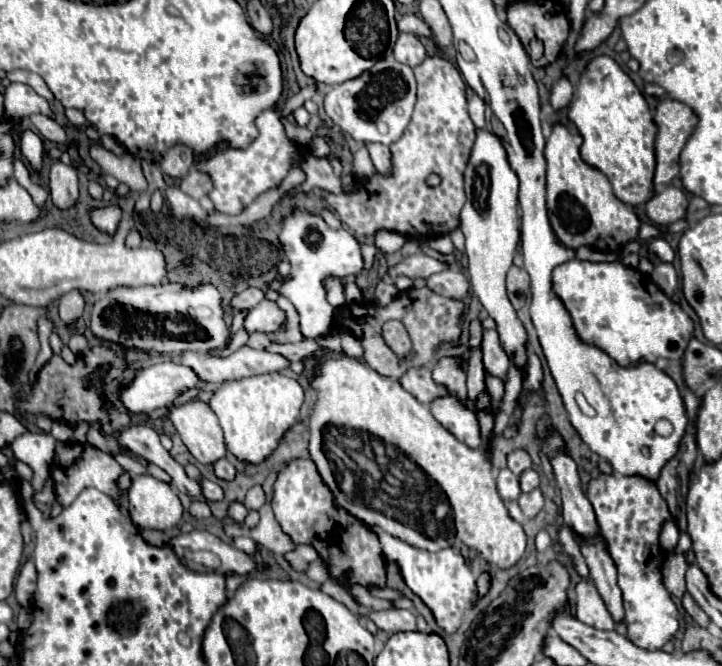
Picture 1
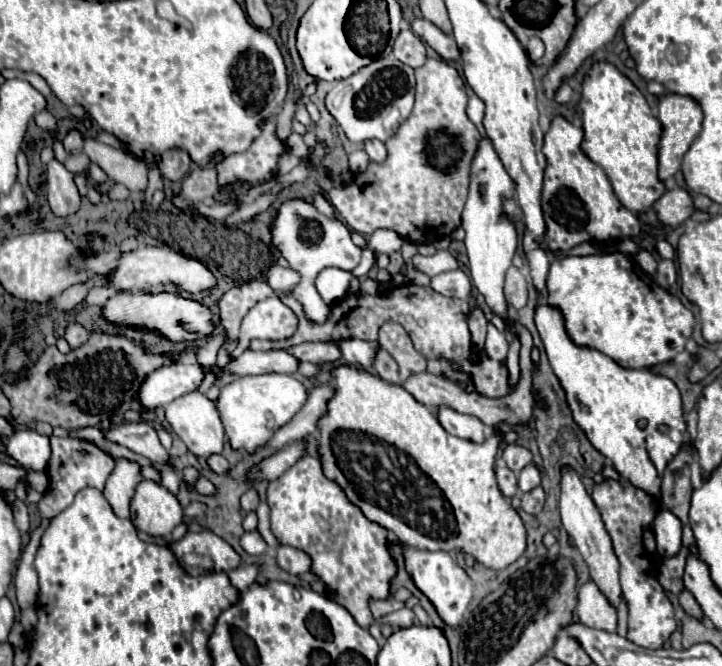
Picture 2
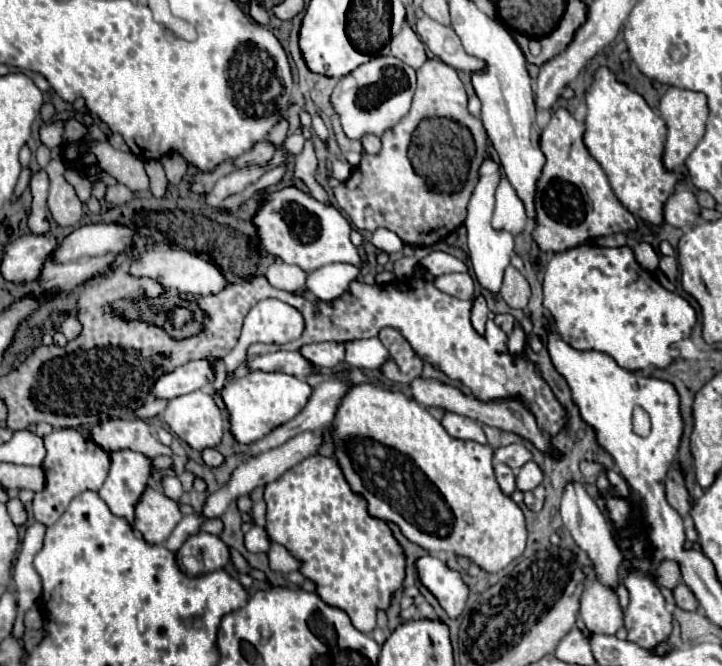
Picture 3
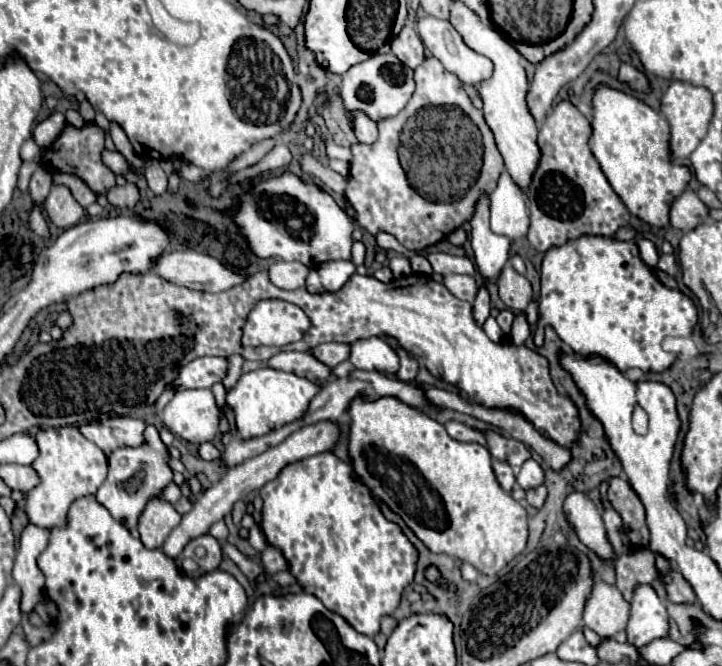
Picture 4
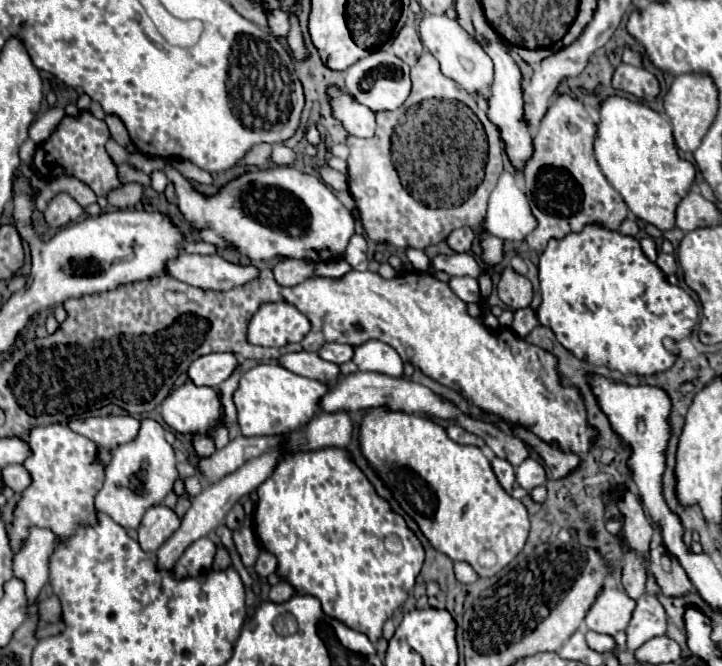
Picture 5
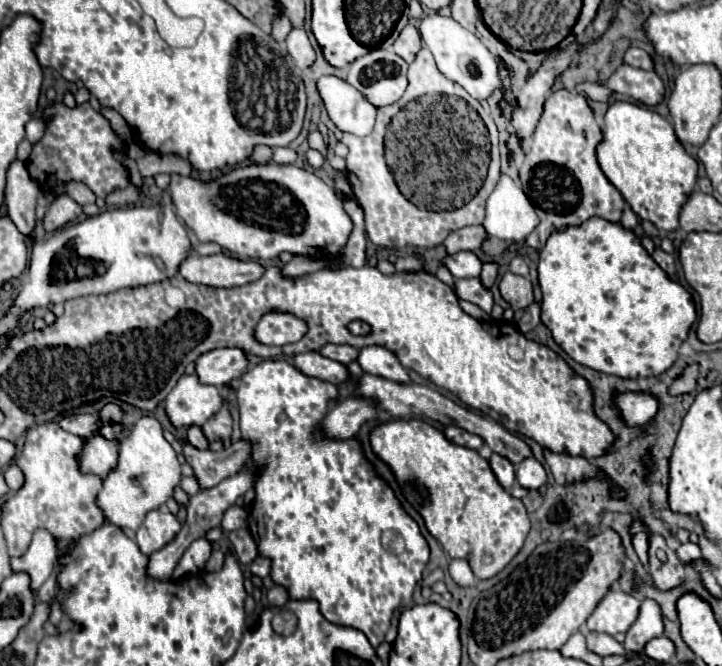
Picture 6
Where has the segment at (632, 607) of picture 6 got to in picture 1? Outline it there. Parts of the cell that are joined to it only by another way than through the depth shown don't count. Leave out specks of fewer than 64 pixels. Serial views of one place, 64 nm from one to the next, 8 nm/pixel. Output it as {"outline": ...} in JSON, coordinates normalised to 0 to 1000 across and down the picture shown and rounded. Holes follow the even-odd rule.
{"outline":[[[803,871],[798,877],[798,928],[803,934],[831,943],[831,946],[850,946],[853,943],[825,880],[820,874],[809,874],[809,871]]]}

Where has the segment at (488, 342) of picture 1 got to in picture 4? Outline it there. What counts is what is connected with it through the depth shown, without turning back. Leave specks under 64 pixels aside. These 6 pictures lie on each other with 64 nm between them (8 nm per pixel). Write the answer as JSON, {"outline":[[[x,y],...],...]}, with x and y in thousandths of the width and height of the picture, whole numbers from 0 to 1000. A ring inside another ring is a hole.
{"outline":[[[681,474],[673,480],[673,505],[676,505],[681,514],[687,514],[687,517],[695,514],[698,505],[701,505],[701,502],[693,495],[693,489],[687,486],[687,480],[684,480]]]}

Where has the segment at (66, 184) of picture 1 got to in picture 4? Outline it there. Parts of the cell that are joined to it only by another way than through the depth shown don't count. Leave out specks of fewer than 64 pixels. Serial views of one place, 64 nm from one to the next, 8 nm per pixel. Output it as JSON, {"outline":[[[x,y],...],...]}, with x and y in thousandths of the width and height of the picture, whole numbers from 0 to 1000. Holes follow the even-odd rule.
{"outline":[[[86,276],[72,279],[61,303],[61,315],[80,342],[100,342],[116,324],[116,312],[102,300],[100,288]]]}

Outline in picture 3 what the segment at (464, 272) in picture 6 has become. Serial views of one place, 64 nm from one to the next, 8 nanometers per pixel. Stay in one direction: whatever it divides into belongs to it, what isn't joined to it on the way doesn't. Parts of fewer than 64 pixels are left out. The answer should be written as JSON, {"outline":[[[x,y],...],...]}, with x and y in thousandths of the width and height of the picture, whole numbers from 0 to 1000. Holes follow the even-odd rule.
{"outline":[[[612,375],[596,378],[590,387],[584,387],[579,393],[579,399],[590,402],[590,408],[596,408],[598,414],[612,414],[612,411],[623,411],[623,408],[645,408],[648,405],[640,390],[634,390],[632,384],[626,384],[620,378],[612,378]]]}

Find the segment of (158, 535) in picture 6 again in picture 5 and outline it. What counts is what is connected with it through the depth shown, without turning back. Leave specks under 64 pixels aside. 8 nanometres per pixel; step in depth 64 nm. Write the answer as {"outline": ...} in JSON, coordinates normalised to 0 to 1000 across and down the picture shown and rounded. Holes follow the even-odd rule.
{"outline":[[[227,757],[208,760],[191,793],[191,814],[202,829],[216,829],[249,790],[244,769]]]}

